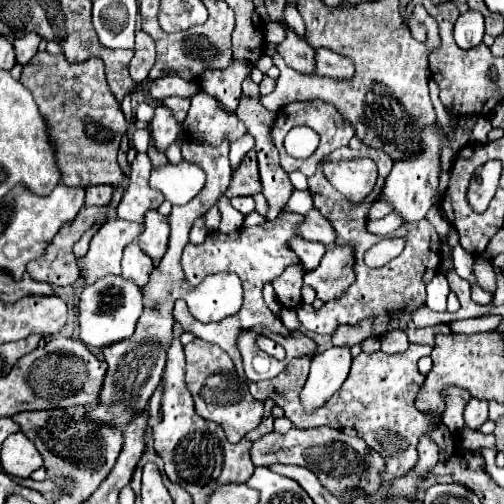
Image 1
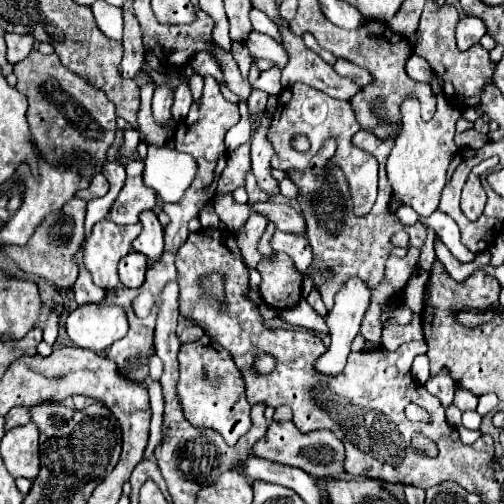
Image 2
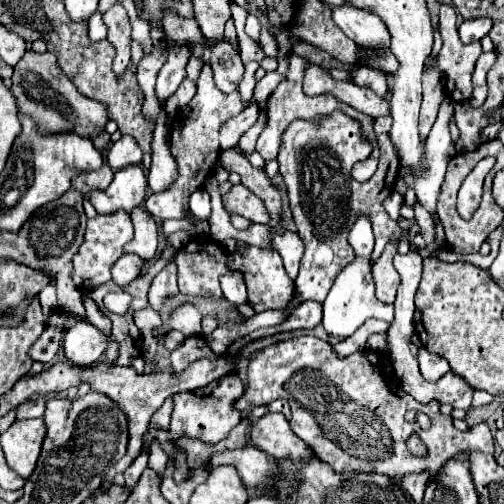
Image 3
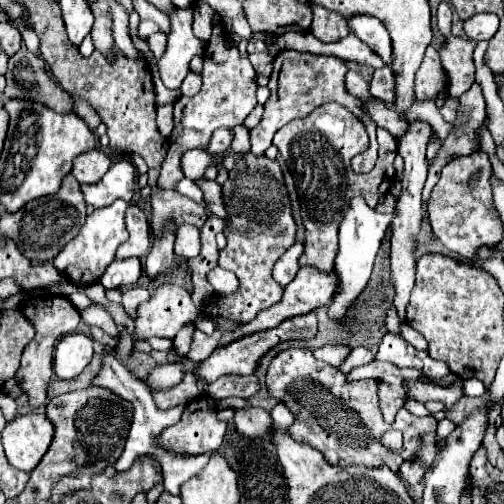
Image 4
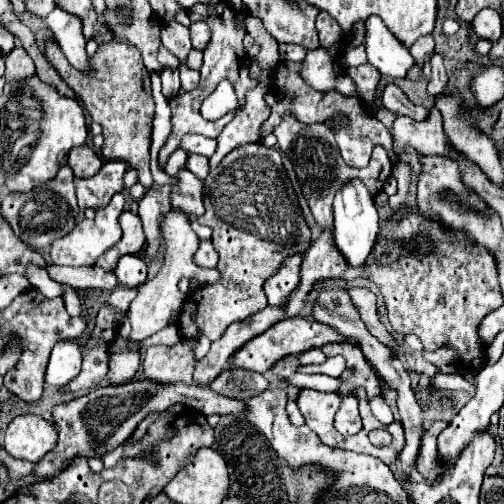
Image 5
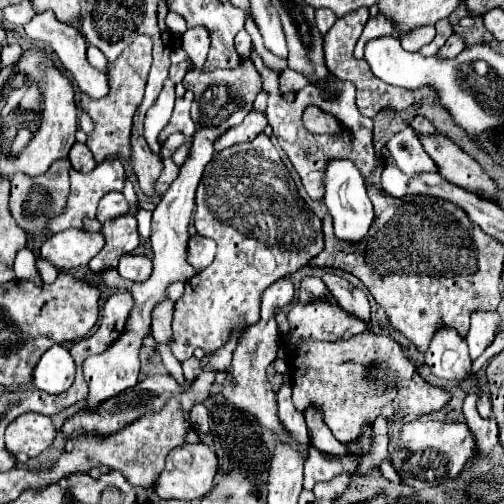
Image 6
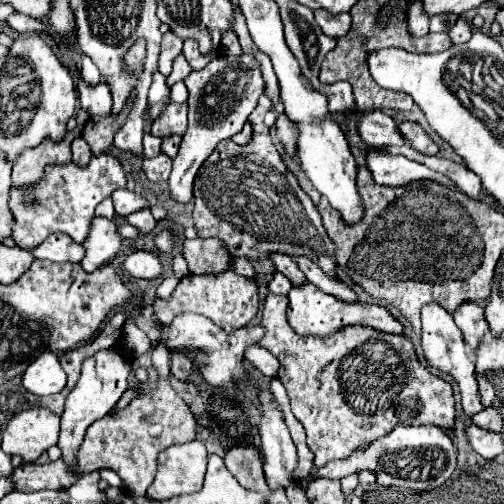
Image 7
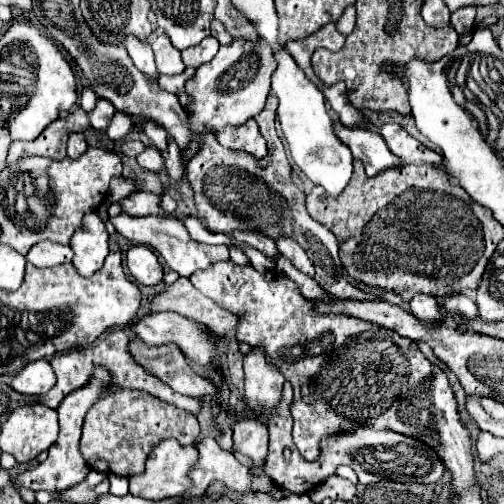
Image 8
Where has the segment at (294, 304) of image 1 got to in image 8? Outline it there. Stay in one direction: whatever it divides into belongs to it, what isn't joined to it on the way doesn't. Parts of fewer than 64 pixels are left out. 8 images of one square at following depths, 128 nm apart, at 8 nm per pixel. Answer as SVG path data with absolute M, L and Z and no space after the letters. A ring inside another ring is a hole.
M268 96L264 110L256 116L260 132L266 138L268 154L262 160L252 160L246 152L232 152L222 148L213 134L202 139L200 152L188 162L186 178L194 190L194 202L198 210L198 218L206 224L210 232L224 232L232 234L234 230L242 232L258 232L272 240L276 236L292 236L310 260L314 260L316 268L316 282L336 298L350 298L350 300L374 300L372 294L366 294L358 288L352 288L348 280L344 280L340 272L340 258L338 258L338 240L336 236L316 222L306 210L306 194L294 184L292 168L286 158L282 140L274 130L276 118L276 96ZM178 278L172 286L158 292L154 300L150 302L152 314L174 310L178 314L184 314L186 318L198 320L206 326L212 326L212 332L218 336L226 336L236 328L236 316L232 312L218 308L216 302L206 300L192 284L186 282L186 278Z

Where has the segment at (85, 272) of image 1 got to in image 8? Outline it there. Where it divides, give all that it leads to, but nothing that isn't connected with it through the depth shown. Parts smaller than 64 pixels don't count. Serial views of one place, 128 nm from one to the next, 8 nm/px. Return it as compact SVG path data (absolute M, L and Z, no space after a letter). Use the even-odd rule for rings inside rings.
M132 192L130 196L122 198L120 202L122 212L130 214L130 216L148 216L148 214L156 214L156 216L168 216L160 210L160 196L152 194L152 192ZM50 240L34 244L30 252L26 254L26 260L32 262L38 268L48 268L48 266L58 266L64 262L72 262L72 248L64 244L54 244Z

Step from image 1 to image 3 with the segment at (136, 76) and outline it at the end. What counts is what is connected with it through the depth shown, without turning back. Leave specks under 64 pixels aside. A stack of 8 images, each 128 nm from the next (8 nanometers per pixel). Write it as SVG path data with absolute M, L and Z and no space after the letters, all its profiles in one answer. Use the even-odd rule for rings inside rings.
M114 4L108 12L104 12L104 22L108 26L108 40L116 48L114 72L120 76L128 70L128 66L132 62L132 56L130 56L130 46L132 46L130 18L128 18L122 4Z

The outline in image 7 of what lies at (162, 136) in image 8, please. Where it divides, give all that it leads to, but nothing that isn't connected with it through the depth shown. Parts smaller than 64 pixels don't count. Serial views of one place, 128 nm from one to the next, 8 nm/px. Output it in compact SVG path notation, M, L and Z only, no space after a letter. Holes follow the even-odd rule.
M168 136L168 138L164 138L164 142L162 142L162 152L164 154L168 154L170 158L174 158L176 156L176 152L178 152L178 146L180 146L180 136Z

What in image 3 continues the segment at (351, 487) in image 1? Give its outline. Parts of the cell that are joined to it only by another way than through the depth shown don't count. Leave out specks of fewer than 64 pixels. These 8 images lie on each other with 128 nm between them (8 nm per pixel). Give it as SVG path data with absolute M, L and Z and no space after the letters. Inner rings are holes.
M268 412L258 422L252 424L250 440L256 448L266 452L268 456L274 456L276 460L290 458L296 462L296 460L304 460L304 456L316 456L312 454L312 448L308 448L304 440L300 440L292 432L288 420L272 412Z

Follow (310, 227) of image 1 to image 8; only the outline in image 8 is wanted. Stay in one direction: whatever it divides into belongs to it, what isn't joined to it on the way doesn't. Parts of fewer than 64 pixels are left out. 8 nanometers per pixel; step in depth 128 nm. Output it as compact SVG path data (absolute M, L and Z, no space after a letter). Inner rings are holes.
M146 148L142 154L136 156L136 160L138 160L138 164L140 164L142 168L146 168L146 170L150 170L150 172L156 172L156 174L158 174L158 172L164 168L164 164L166 164L164 154L158 152L156 148Z

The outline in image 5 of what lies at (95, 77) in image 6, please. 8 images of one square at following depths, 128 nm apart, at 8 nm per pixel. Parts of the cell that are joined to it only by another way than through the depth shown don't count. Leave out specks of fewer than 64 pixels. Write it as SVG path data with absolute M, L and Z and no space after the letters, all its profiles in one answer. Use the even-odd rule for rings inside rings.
M56 8L44 18L44 24L52 30L54 40L60 44L68 62L78 70L90 70L88 56L84 50L86 38L82 34L82 20L78 16L64 12L62 8Z

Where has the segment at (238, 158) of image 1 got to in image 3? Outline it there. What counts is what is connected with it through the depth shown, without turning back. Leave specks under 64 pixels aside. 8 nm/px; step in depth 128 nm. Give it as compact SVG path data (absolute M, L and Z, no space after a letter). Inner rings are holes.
M249 62L245 66L244 78L239 84L239 92L246 102L253 97L253 90L256 85L256 79L254 77L256 70L260 67L257 62Z

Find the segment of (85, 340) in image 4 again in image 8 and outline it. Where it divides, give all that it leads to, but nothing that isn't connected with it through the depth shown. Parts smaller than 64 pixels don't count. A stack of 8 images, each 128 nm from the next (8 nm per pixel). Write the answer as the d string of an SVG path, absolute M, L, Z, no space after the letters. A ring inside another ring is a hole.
M44 358L24 366L22 372L16 374L12 380L12 388L16 388L16 392L32 394L32 396L40 396L54 386L56 386L56 374L50 362Z

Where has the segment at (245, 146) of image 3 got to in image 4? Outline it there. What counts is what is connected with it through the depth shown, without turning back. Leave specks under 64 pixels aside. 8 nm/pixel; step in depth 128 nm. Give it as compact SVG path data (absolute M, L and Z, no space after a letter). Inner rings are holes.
M257 104L253 111L248 115L246 120L243 122L243 125L251 130L255 128L262 119L264 107L262 105Z

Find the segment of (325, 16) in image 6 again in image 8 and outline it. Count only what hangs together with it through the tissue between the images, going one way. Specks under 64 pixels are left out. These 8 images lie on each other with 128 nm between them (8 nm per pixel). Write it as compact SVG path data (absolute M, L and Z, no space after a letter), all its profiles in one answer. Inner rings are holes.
M354 6L346 8L344 14L340 16L340 20L336 22L336 30L344 36L348 36L352 32L352 28L354 28Z

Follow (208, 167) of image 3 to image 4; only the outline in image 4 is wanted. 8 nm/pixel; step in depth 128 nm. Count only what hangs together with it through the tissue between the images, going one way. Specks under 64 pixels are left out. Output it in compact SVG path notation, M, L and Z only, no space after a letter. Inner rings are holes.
M216 20L212 38L208 42L206 54L204 54L204 70L202 70L202 88L196 96L192 98L178 98L176 112L174 112L174 130L168 138L168 154L162 164L162 172L158 178L158 188L164 190L176 190L178 182L184 178L180 158L186 150L192 148L208 148L208 142L212 138L212 132L218 126L238 126L240 122L246 120L246 116L252 112L256 106L256 72L248 60L248 56L242 56L238 48L228 48L226 46L226 30L222 20Z

